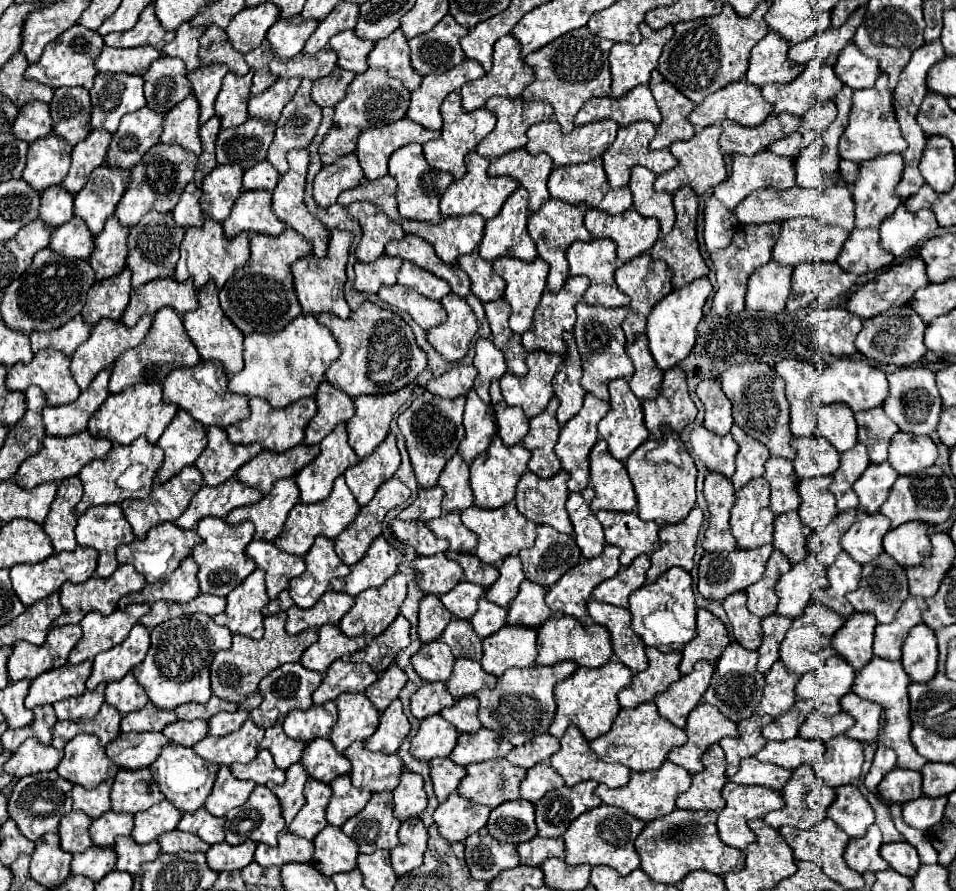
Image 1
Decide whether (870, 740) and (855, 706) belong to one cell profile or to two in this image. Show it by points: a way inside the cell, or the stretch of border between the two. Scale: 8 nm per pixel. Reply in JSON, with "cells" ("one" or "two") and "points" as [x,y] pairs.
{"cells":"one","points":[[871,733]]}

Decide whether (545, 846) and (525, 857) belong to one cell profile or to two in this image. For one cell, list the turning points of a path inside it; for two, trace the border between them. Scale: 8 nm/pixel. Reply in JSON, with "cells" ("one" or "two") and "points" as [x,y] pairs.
{"cells":"one","points":[[528,861]]}

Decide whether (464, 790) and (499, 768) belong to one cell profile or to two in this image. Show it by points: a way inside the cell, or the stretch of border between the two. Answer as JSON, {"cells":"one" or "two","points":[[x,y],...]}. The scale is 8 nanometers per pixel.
{"cells":"one","points":[[483,782]]}

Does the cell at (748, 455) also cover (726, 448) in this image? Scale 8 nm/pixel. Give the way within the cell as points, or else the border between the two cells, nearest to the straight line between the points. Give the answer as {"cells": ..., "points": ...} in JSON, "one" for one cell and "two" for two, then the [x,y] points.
{"cells":"two","points":[[730,433],[732,434],[733,440],[735,440],[735,442],[738,444],[738,452],[735,458],[736,470],[731,479]]}

